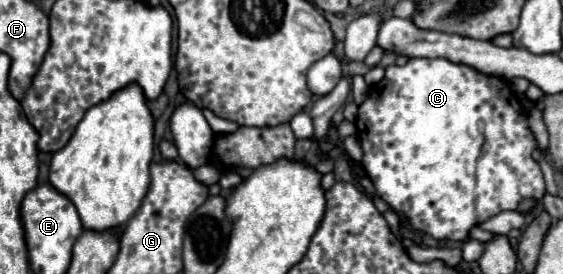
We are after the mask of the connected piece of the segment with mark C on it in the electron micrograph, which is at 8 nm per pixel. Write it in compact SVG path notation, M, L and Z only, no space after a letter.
M437 58L437 60L409 60L403 66L389 66L385 70L387 76L383 76L383 80L377 84L379 90L373 88L373 104L371 106L359 106L359 114L357 114L357 134L359 136L367 136L367 138L359 138L361 148L363 148L363 168L367 170L377 194L389 204L389 208L393 208L395 212L405 216L405 228L411 232L423 232L439 242L449 240L449 242L469 242L471 240L471 228L487 222L489 218L497 216L503 210L517 210L519 204L523 200L535 200L535 204L541 202L543 194L545 194L545 180L543 180L543 172L539 168L539 164L531 158L533 150L537 148L537 140L529 128L527 122L527 112L523 112L523 104L517 98L517 94L511 90L511 86L505 84L503 78L497 76L485 76L469 66L461 66L461 64L453 64L449 60Z

